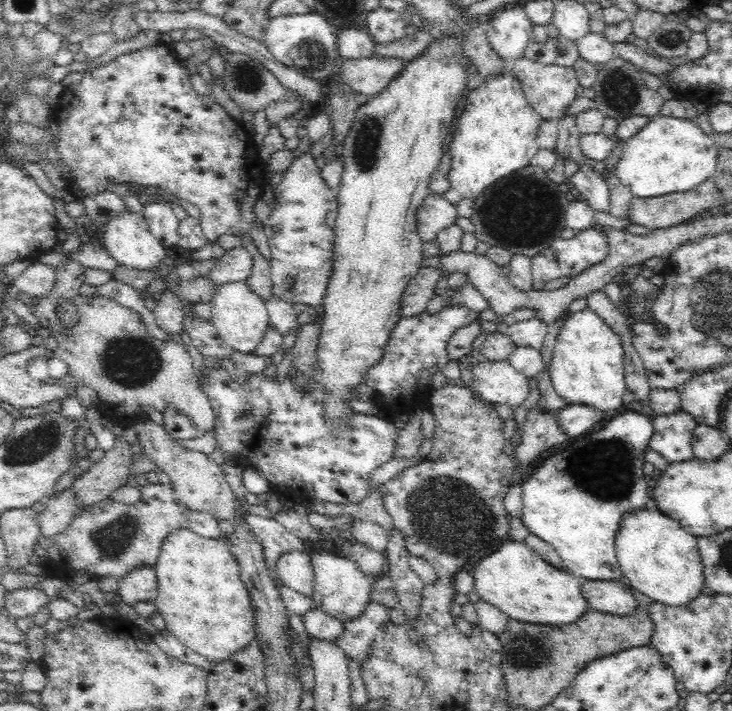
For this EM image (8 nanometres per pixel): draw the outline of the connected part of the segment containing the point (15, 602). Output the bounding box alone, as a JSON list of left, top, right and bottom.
[5,587,53,618]

